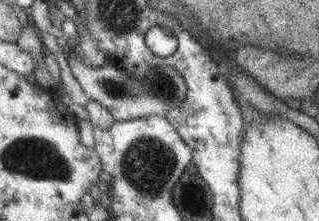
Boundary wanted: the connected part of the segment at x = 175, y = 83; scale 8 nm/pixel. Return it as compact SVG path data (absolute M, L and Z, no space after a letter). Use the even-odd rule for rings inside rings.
M82 57L67 63L86 96L107 108L115 121L165 116L169 109L179 108L186 99L188 86L183 75L168 64L150 66L145 75L137 75L108 63L94 67Z

